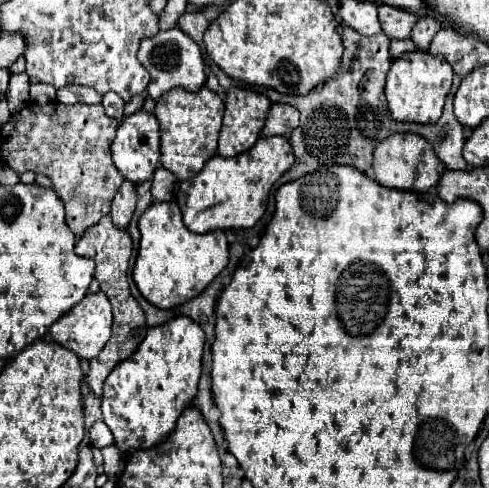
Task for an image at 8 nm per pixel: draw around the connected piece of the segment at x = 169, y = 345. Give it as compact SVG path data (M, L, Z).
M177 316L169 320L169 324L149 328L139 348L107 376L101 396L103 422L113 434L113 444L123 454L133 454L139 448L153 448L175 430L177 418L191 406L197 394L203 344L205 334L201 326L187 316Z

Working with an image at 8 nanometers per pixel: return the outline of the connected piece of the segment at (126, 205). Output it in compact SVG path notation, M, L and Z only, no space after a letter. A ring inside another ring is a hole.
M125 180L113 200L113 208L111 208L111 218L113 224L119 228L127 228L133 212L135 212L135 204L137 204L137 190L135 184L131 184L129 180Z

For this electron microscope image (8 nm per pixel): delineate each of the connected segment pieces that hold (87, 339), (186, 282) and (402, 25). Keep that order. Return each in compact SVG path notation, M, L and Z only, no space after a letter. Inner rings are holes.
M103 292L87 294L71 312L67 312L51 326L51 338L57 344L65 346L67 350L75 352L81 360L91 360L103 350L103 346L111 338L111 324L113 324L113 314L109 298Z
M153 202L139 220L141 244L133 280L147 302L169 310L199 296L229 262L229 244L223 230L209 234L189 232L175 202Z
M379 6L379 22L381 30L391 38L409 38L411 24L415 24L415 14L411 12L399 12L391 6Z

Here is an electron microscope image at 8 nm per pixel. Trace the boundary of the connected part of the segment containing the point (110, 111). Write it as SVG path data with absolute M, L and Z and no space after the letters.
M115 92L103 94L103 102L101 102L101 104L103 104L107 116L117 118L117 120L123 120L123 108L125 108L125 102L123 102L123 98L121 98L119 94L115 94Z

